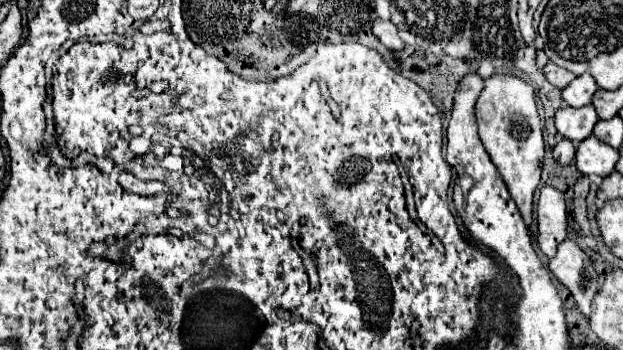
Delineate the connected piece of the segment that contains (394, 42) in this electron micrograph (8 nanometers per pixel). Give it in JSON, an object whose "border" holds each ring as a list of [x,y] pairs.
{"border":[[[376,19],[374,25],[372,25],[372,33],[374,33],[390,51],[400,51],[400,49],[404,49],[404,43],[402,43],[402,39],[400,39],[398,33],[396,33],[396,25],[394,25],[394,23]]]}

